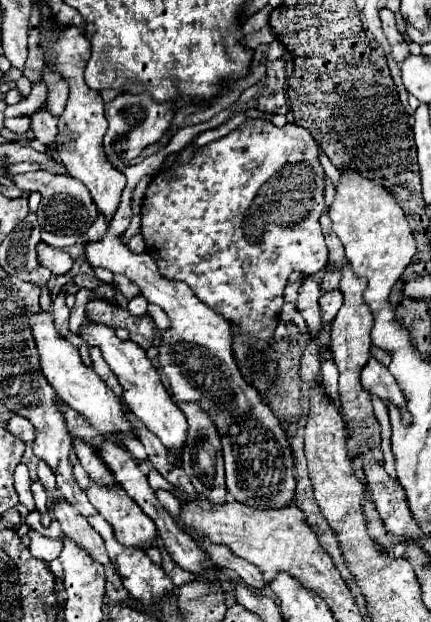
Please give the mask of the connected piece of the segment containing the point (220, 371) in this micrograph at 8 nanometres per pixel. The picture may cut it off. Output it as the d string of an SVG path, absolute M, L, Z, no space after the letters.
M255 84L249 89L242 92L239 99L234 102L230 107L221 111L215 115L211 120L200 123L194 126L189 126L187 129L181 129L179 135L175 135L165 147L161 147L155 155L151 157L145 157L141 163L135 163L135 165L129 165L123 169L125 177L127 177L127 185L121 193L121 203L119 203L119 209L117 213L113 215L111 223L109 223L109 229L105 233L103 239L99 241L91 241L91 243L85 243L85 257L87 257L87 263L91 267L103 267L103 269L109 269L111 273L121 273L125 275L133 285L139 287L141 295L149 301L149 303L155 303L159 305L169 321L171 321L171 327L163 331L161 335L161 343L159 343L159 369L167 375L169 379L169 387L171 387L171 393L173 393L173 399L179 401L179 403L203 403L203 411L213 419L215 427L217 427L217 433L221 437L221 445L223 445L223 461L225 461L225 483L227 483L227 491L231 493L231 497L235 501L241 501L253 509L281 509L285 505L289 505L293 499L295 499L295 475L293 475L293 453L291 453L291 447L289 447L289 441L287 441L287 435L285 431L281 429L279 425L279 419L273 415L271 407L267 403L261 401L261 395L257 393L257 389L247 383L243 377L241 377L241 371L237 367L237 361L235 361L235 355L233 355L233 335L231 335L231 325L219 315L215 313L213 309L209 309L203 301L197 301L195 293L189 289L189 285L185 285L183 281L175 281L175 279L167 279L163 277L159 271L157 271L157 263L153 261L153 257L149 253L133 253L127 249L127 245L123 243L123 231L129 227L129 221L131 221L131 193L135 189L135 185L139 183L141 177L145 175L153 175L159 165L163 163L163 159L171 153L177 153L179 149L183 149L185 145L189 145L193 141L195 135L199 135L201 131L216 128L225 123L235 111L236 107L241 104L247 103L254 96L259 94L260 86Z

